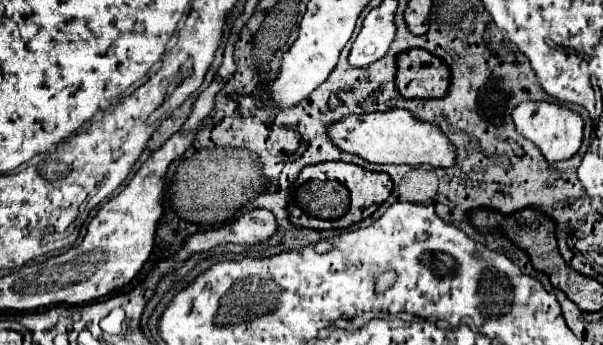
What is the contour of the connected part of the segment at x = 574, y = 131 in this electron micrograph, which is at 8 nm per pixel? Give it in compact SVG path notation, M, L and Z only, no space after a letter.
M521 102L513 110L513 122L517 126L517 132L523 138L531 140L541 150L541 154L545 156L545 160L549 164L569 160L581 146L581 138L583 138L581 116L573 110L561 108L557 104L551 104L551 102Z

